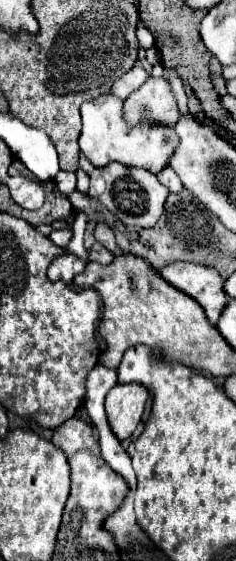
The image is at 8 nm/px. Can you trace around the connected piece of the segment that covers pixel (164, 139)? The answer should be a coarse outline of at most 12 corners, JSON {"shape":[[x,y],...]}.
{"shape":[[124,100],[84,102],[80,150],[158,174],[178,146],[160,122],[124,120]]}

